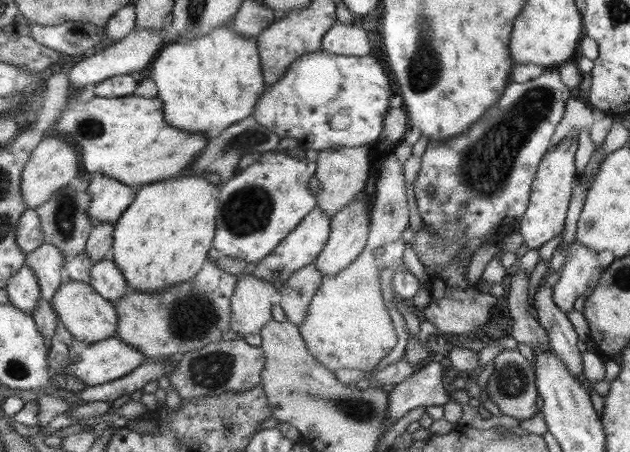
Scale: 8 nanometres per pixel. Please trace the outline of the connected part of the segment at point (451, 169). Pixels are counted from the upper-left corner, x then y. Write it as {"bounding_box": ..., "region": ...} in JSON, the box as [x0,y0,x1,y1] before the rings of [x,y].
{"bounding_box":[413,66,570,242],"region":[[[552,66],[551,68],[545,68],[543,74],[528,80],[523,84],[511,81],[511,84],[507,86],[505,94],[501,96],[501,100],[491,106],[477,122],[474,122],[473,126],[465,133],[458,134],[454,139],[448,141],[429,141],[424,154],[421,157],[421,168],[417,174],[416,179],[413,182],[413,190],[415,193],[415,200],[419,208],[419,214],[423,223],[431,230],[435,230],[435,233],[439,233],[445,241],[459,241],[459,239],[486,239],[487,241],[503,242],[504,238],[513,233],[515,225],[519,226],[523,219],[523,215],[527,211],[530,192],[532,187],[537,167],[543,158],[543,155],[551,148],[551,139],[555,132],[557,123],[563,118],[565,114],[565,107],[570,97],[570,90],[559,77],[559,66]]]}

